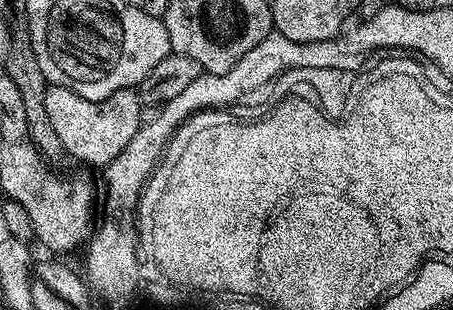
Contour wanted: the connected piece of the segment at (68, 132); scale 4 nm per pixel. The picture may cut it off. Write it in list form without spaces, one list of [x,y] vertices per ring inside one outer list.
[[[50,85],[47,89],[47,113],[59,136],[63,141],[65,155],[74,155],[81,163],[90,163],[98,169],[104,168],[123,148],[135,137],[143,122],[143,104],[140,94],[136,90],[116,91],[111,97],[99,101],[87,101],[87,97],[79,97],[66,87],[55,87]]]

